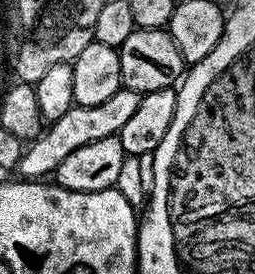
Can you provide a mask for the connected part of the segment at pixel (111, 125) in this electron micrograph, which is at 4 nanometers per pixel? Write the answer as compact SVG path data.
M123 88L117 90L112 96L108 96L104 104L71 106L68 112L64 112L64 116L60 116L60 120L49 123L42 133L23 149L16 167L17 177L22 180L45 179L53 175L58 166L64 164L66 157L71 152L76 152L76 148L84 148L84 144L92 144L96 140L117 136L124 128L124 124L128 124L128 119L135 114L141 99L142 95L135 90Z

